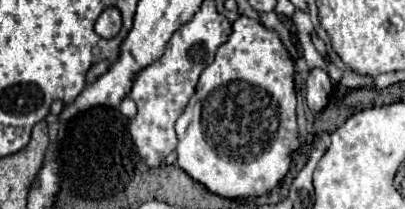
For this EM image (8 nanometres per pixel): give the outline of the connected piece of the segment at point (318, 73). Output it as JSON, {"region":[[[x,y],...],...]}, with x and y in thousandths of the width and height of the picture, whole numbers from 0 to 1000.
{"region":[[[765,330],[756,378],[756,502],[780,550],[810,493],[820,435],[820,388],[800,330]]]}

